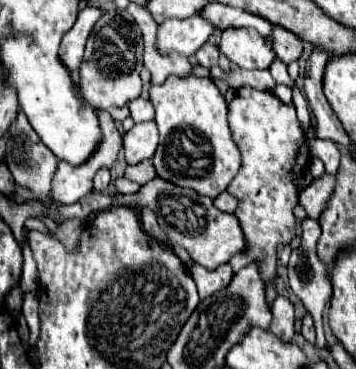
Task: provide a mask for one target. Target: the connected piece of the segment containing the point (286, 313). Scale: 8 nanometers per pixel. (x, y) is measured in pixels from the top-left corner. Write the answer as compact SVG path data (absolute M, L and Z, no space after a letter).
M277 297L271 305L273 311L273 323L269 327L269 333L277 335L281 341L291 341L291 337L295 335L293 323L295 323L295 309L293 303L285 297Z

